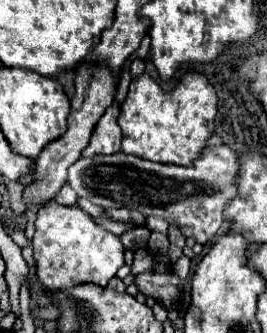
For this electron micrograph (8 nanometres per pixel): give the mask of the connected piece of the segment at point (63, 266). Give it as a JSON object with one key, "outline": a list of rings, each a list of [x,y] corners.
{"outline":[[[46,202],[38,210],[36,232],[32,238],[34,258],[38,264],[38,280],[46,290],[64,290],[72,284],[96,282],[108,284],[110,278],[124,266],[124,244],[120,236],[98,226],[94,218],[80,206],[62,206],[58,202]]]}

